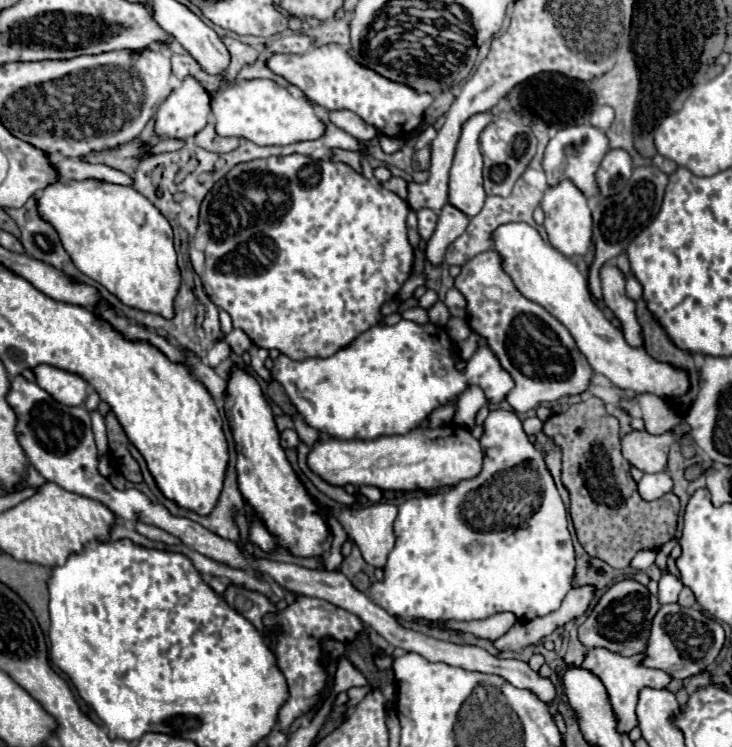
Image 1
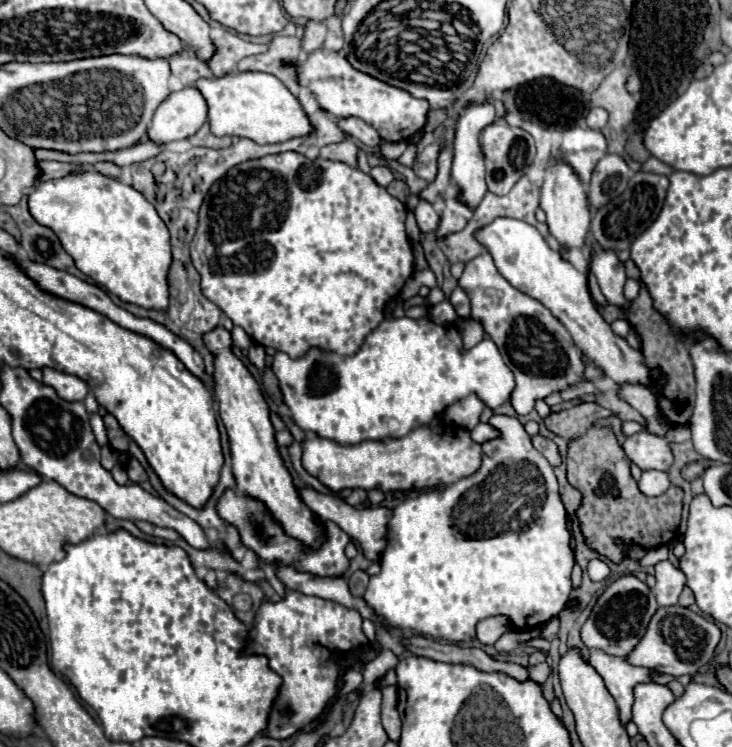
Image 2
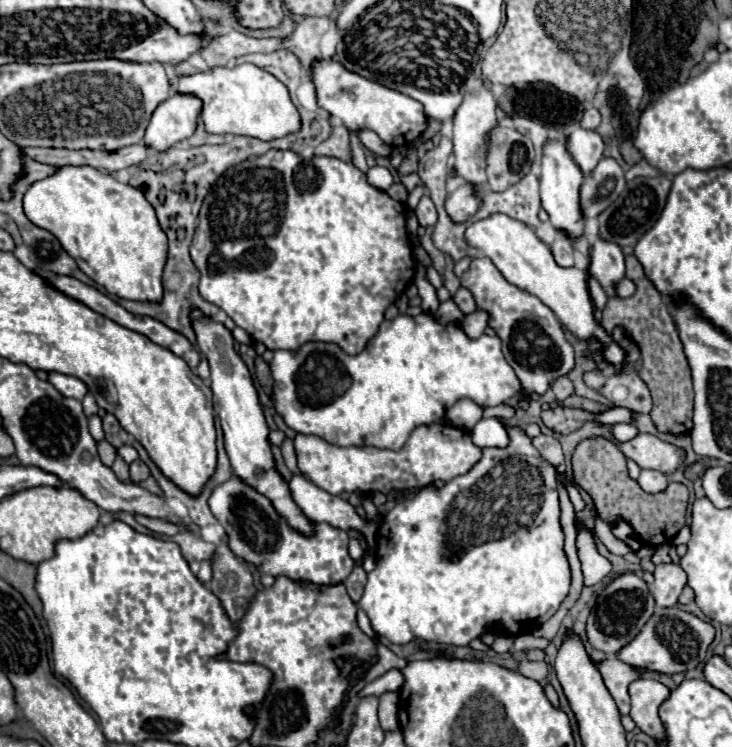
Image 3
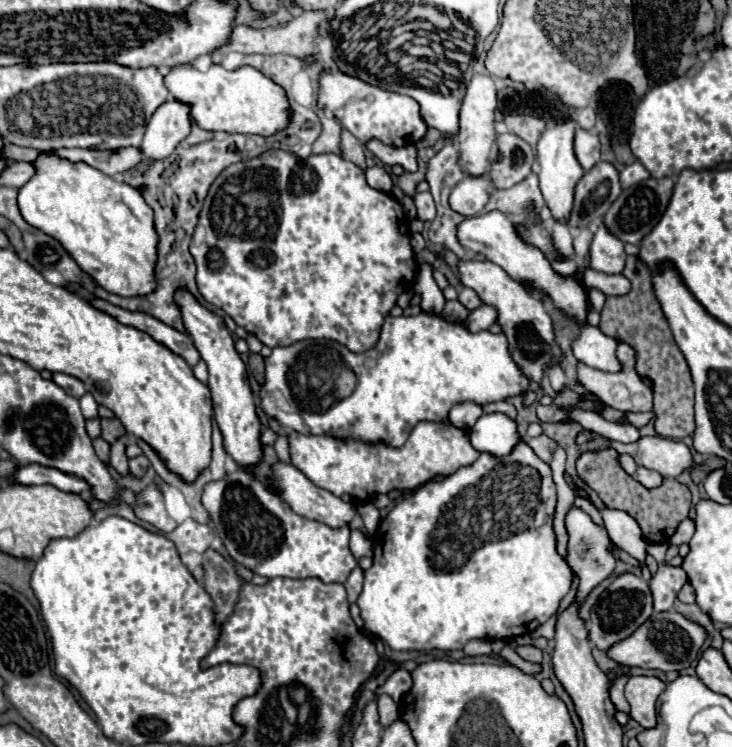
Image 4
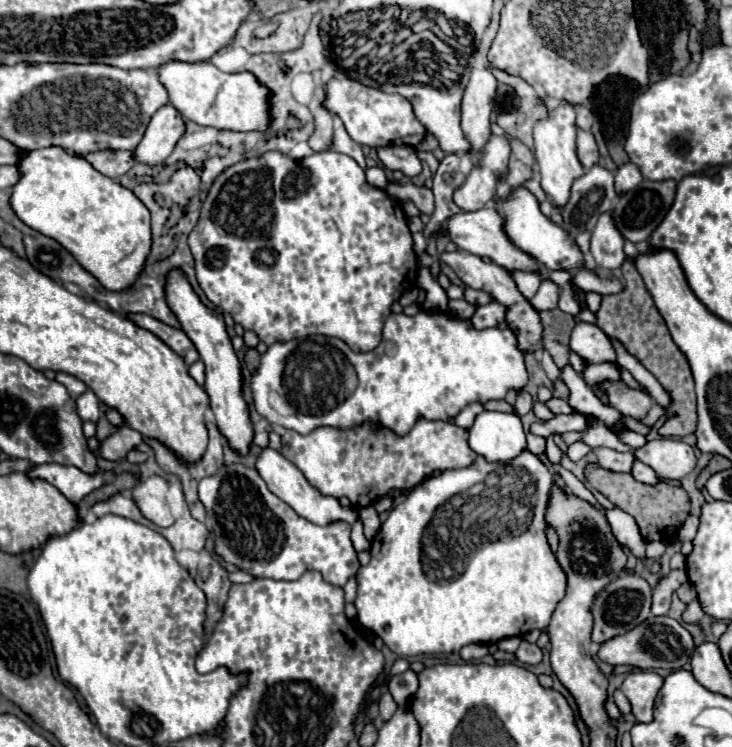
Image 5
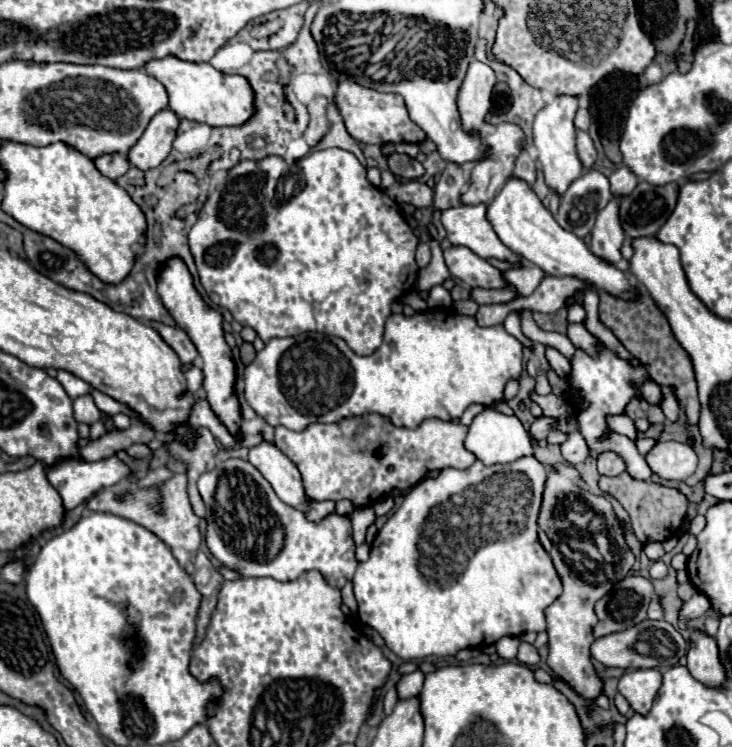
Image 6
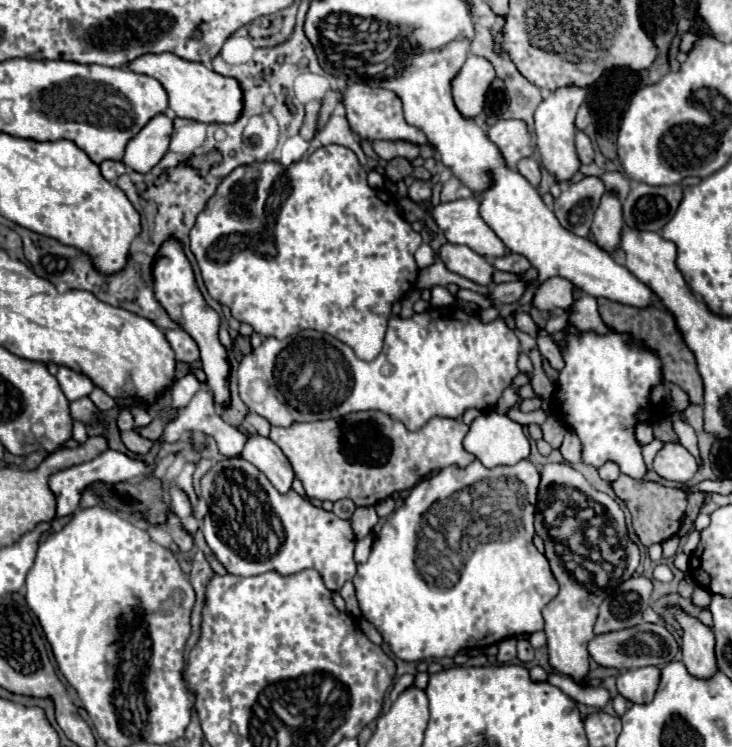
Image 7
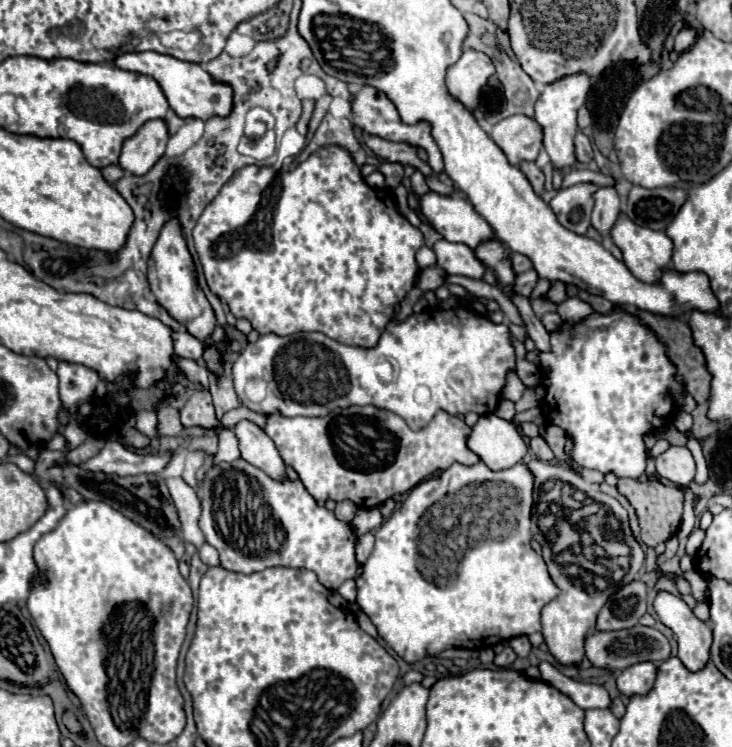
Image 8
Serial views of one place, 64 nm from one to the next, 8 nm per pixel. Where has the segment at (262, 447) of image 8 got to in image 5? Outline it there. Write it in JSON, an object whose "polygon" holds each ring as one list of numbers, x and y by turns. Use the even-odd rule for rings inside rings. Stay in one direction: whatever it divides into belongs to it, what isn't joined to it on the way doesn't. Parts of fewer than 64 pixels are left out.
{"polygon":[[266,448,260,454,260,458,256,462,256,468,258,468,262,480,266,482,268,490,274,492,280,500,284,500,298,516,304,516,306,520,310,520,314,524,332,524,332,522,338,522,338,520,356,520,356,510,352,506,342,506,338,502,338,498,326,496,320,490,316,490,306,480,306,476,290,460,286,460,280,452,276,452,272,448]]}

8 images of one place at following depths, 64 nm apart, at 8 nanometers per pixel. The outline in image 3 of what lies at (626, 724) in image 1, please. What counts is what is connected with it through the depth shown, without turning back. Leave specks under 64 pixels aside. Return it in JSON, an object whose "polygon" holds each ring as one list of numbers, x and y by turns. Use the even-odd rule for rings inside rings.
{"polygon":[[608,656,600,662,596,662,596,668,600,670,606,688,610,690,612,698,616,700,616,706,620,710,622,716,626,716,630,712,630,694,628,694,628,686,640,678,640,672,630,666,624,664,622,660,618,660,616,656]]}

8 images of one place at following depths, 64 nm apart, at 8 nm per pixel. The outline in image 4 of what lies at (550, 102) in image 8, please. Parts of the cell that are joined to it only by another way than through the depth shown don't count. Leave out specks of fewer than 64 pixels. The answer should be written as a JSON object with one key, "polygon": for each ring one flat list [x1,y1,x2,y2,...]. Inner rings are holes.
{"polygon":[[574,120,562,122,562,124,552,124,544,130,538,142,538,162,540,162,540,190,546,200,546,206,552,212,552,218,558,222,568,222,572,214,572,204,574,204,574,190,578,180,584,176,582,166,578,164,574,156]]}

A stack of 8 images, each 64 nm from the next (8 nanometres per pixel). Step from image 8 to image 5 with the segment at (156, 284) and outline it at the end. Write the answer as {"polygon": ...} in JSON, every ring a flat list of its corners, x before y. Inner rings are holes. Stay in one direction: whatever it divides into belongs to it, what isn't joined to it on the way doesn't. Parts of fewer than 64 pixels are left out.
{"polygon":[[176,272,176,276,172,276,172,280,168,280,168,306,172,308,172,312,176,312,180,324,182,324,182,330,194,342,196,350,200,352,202,362,206,364,204,390,210,396,210,408,216,416,216,424,218,424,220,432,226,436,226,440,234,452,238,452,240,456,246,456,250,452,250,446,254,440,254,426,250,420,250,406,242,392,242,366,232,348,222,314,206,308,200,302,200,298,196,296,196,292,192,290,192,286,188,284,188,280,184,280,184,276,180,276,180,272]]}

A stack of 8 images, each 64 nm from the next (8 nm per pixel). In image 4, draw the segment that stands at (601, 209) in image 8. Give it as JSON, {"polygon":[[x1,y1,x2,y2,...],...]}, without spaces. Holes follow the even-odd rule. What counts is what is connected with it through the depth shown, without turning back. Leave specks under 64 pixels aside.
{"polygon":[[600,226,590,246,590,268,604,274,622,274,624,260,624,244,620,244,616,236,608,236,604,226]]}

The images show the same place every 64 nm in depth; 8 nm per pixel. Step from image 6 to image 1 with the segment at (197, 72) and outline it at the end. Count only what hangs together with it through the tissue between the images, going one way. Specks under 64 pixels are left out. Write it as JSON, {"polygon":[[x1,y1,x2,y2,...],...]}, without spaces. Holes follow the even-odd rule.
{"polygon":[[246,80,240,86,226,86,212,94,212,112,220,136,238,136,258,146,288,146,304,140,318,140,326,134,326,124,316,116,306,98,294,98,272,80]]}

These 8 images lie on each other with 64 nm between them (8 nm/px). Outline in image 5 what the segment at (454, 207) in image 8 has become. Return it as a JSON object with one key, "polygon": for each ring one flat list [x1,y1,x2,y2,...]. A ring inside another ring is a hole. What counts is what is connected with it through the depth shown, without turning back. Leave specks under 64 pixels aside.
{"polygon":[[486,204,482,210,476,212,460,212,448,220,450,240,460,248,468,250,476,256,488,256,494,264,506,268,508,272,540,272,544,266,534,258,528,256,524,250,516,248,508,234,504,232,504,218,494,204]]}

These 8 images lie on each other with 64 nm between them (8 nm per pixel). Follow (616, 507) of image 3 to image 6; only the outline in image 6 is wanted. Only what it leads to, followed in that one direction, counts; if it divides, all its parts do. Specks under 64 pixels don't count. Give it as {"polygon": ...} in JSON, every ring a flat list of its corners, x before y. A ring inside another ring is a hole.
{"polygon":[[628,472,618,474,614,478,600,476,598,484,600,484,602,492,616,498,624,506,624,510,630,514,630,522,634,524,634,534,638,536,638,540,642,544,664,542,664,540,680,534,680,528,686,520,688,498,682,492,678,492,676,488,668,488,668,486,656,484,656,482,640,482,640,480,634,480]]}

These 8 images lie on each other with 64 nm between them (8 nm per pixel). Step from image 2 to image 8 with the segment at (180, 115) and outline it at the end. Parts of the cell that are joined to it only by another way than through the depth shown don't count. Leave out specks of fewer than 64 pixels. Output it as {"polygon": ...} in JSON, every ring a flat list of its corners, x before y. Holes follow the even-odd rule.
{"polygon":[[164,120,146,122,132,138,124,142,120,166,136,176,146,174,162,156,168,142,168,126]]}

